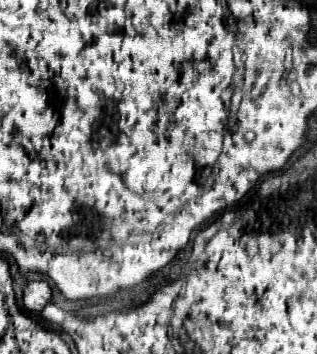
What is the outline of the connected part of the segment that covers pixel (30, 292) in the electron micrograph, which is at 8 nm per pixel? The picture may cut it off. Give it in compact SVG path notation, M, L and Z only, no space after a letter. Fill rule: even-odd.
M44 280L30 282L24 288L24 306L28 312L40 314L44 310L44 306L50 302L50 296L52 296L52 288L48 282L44 282Z

